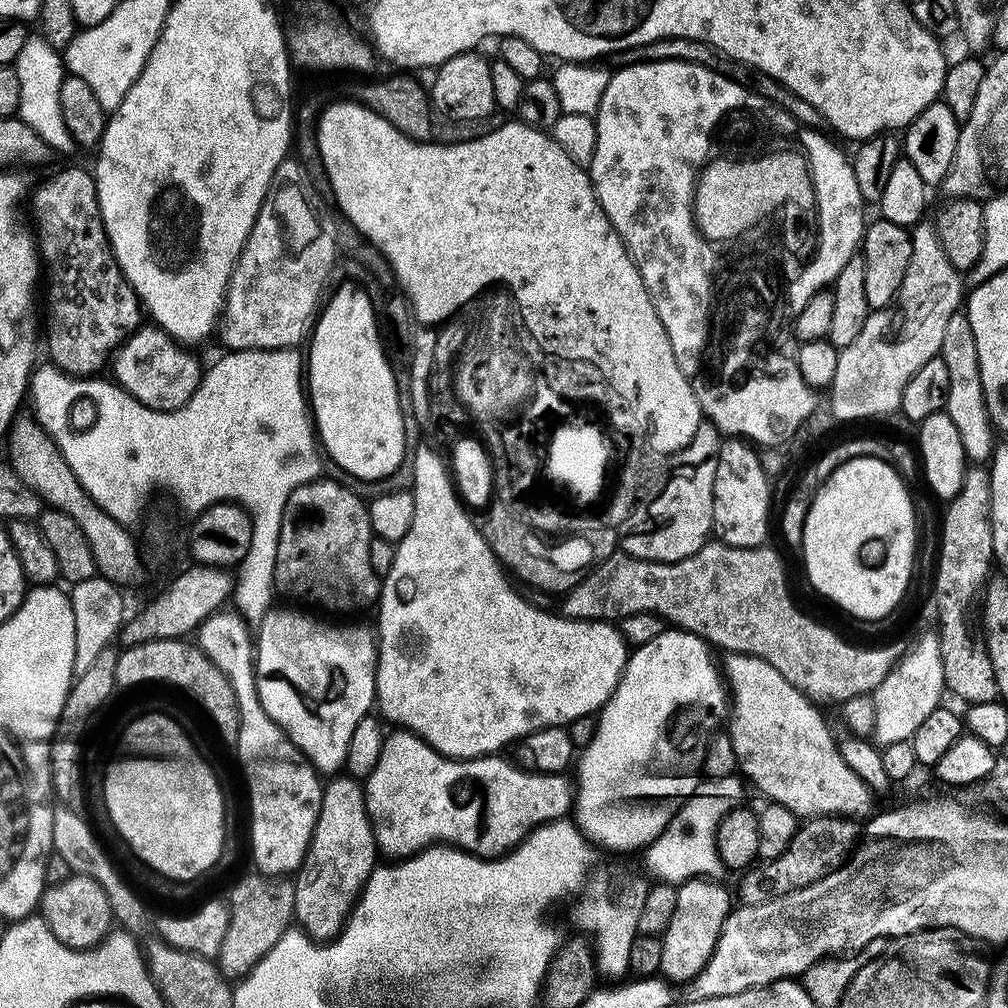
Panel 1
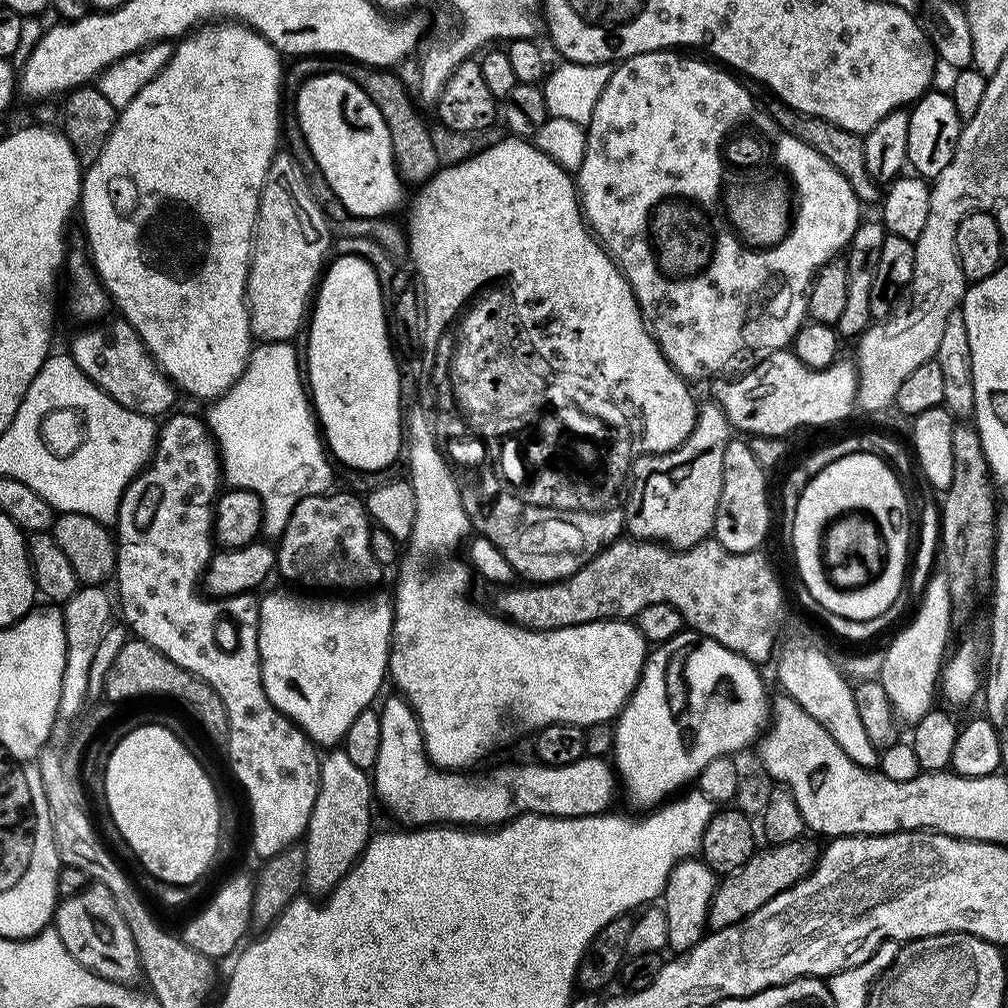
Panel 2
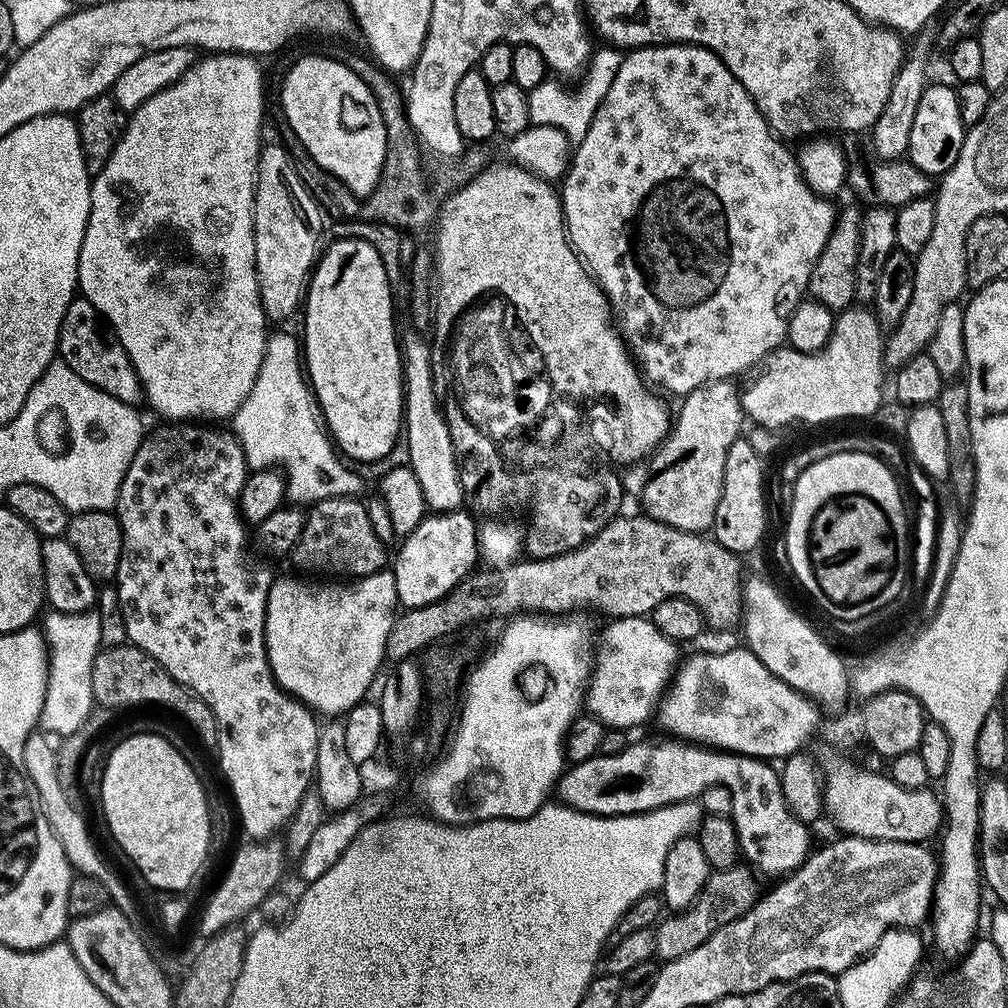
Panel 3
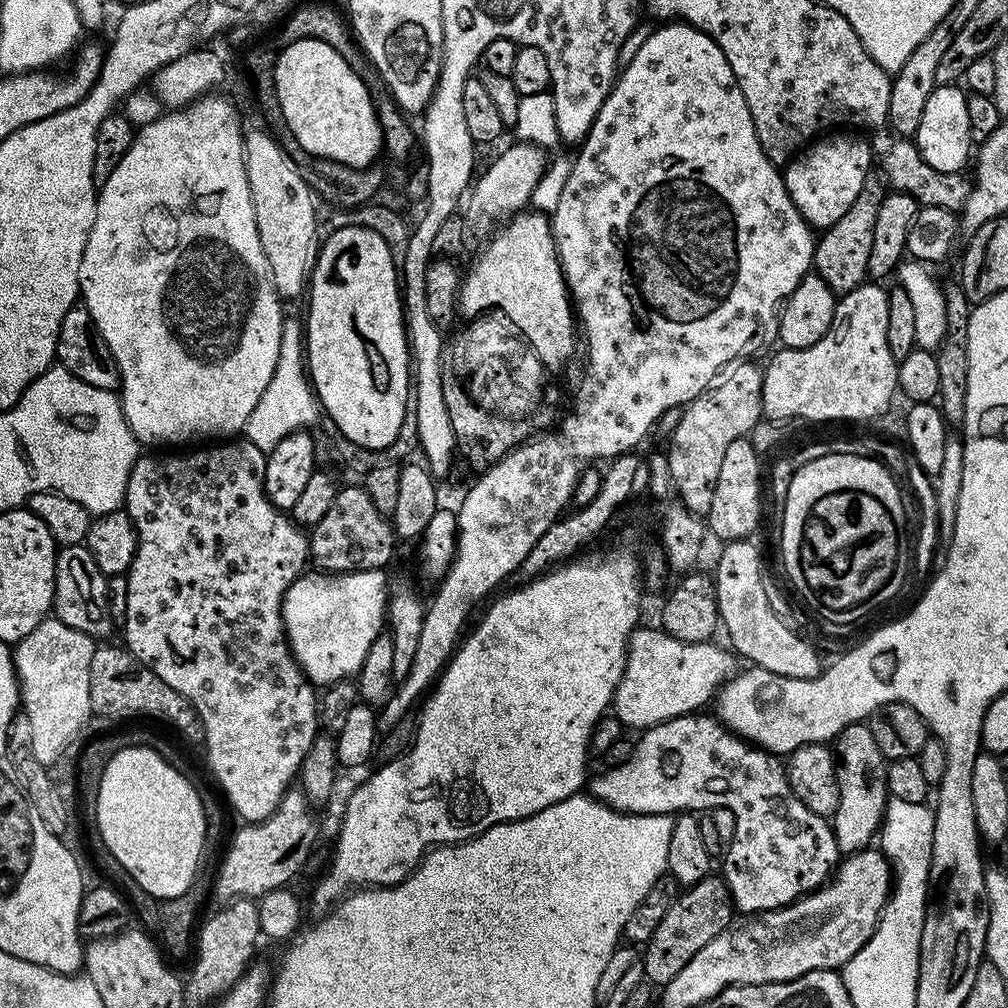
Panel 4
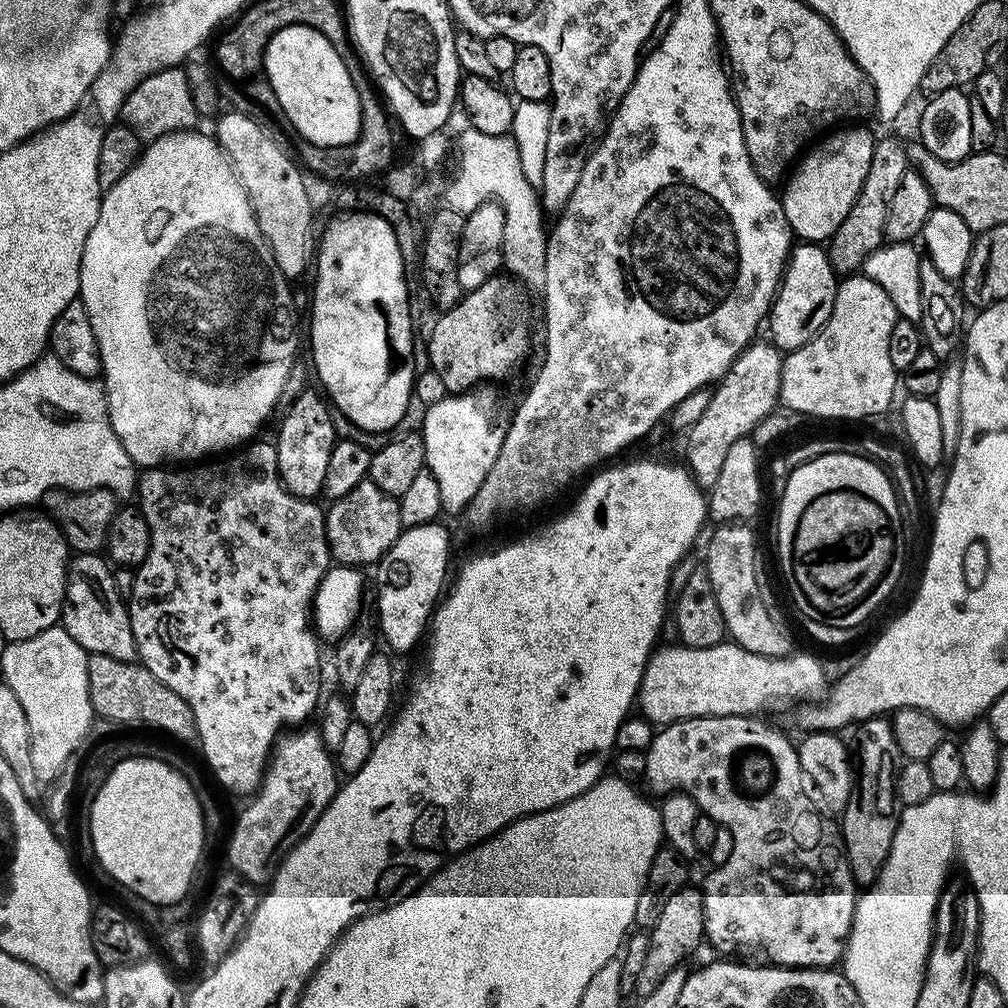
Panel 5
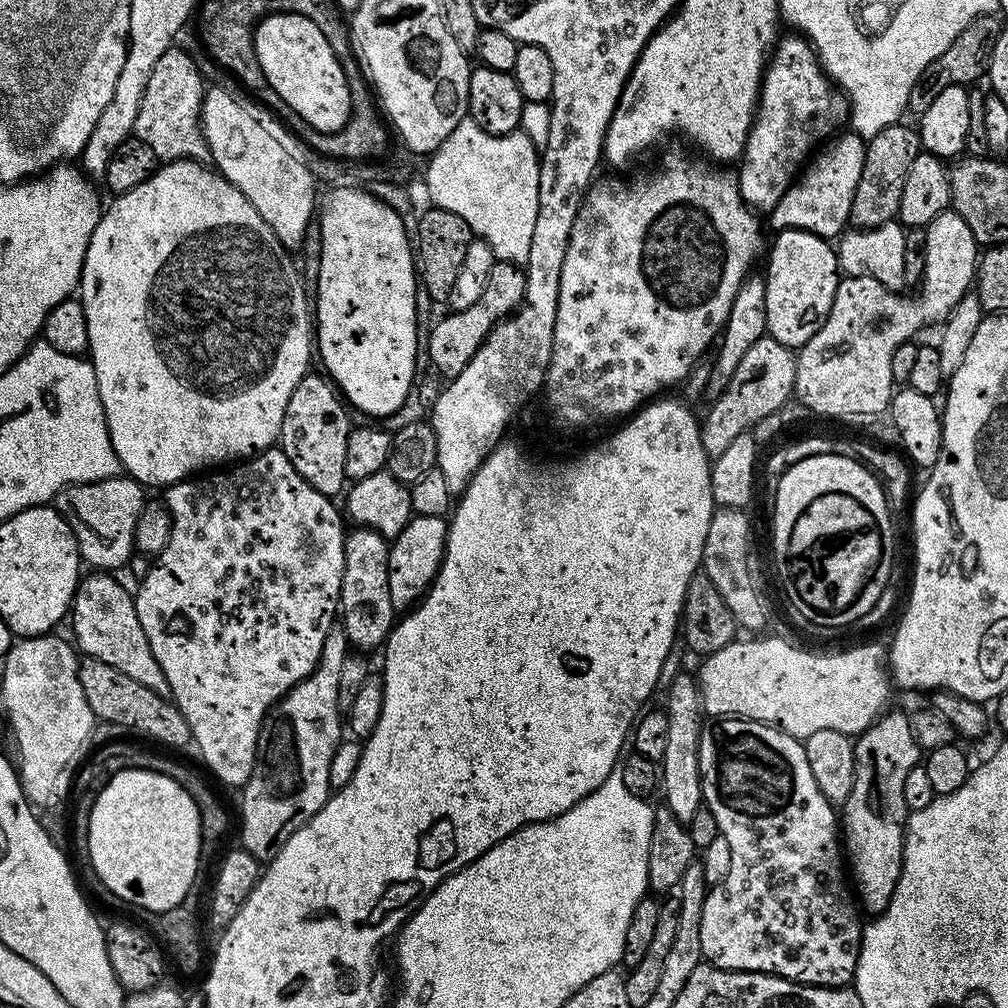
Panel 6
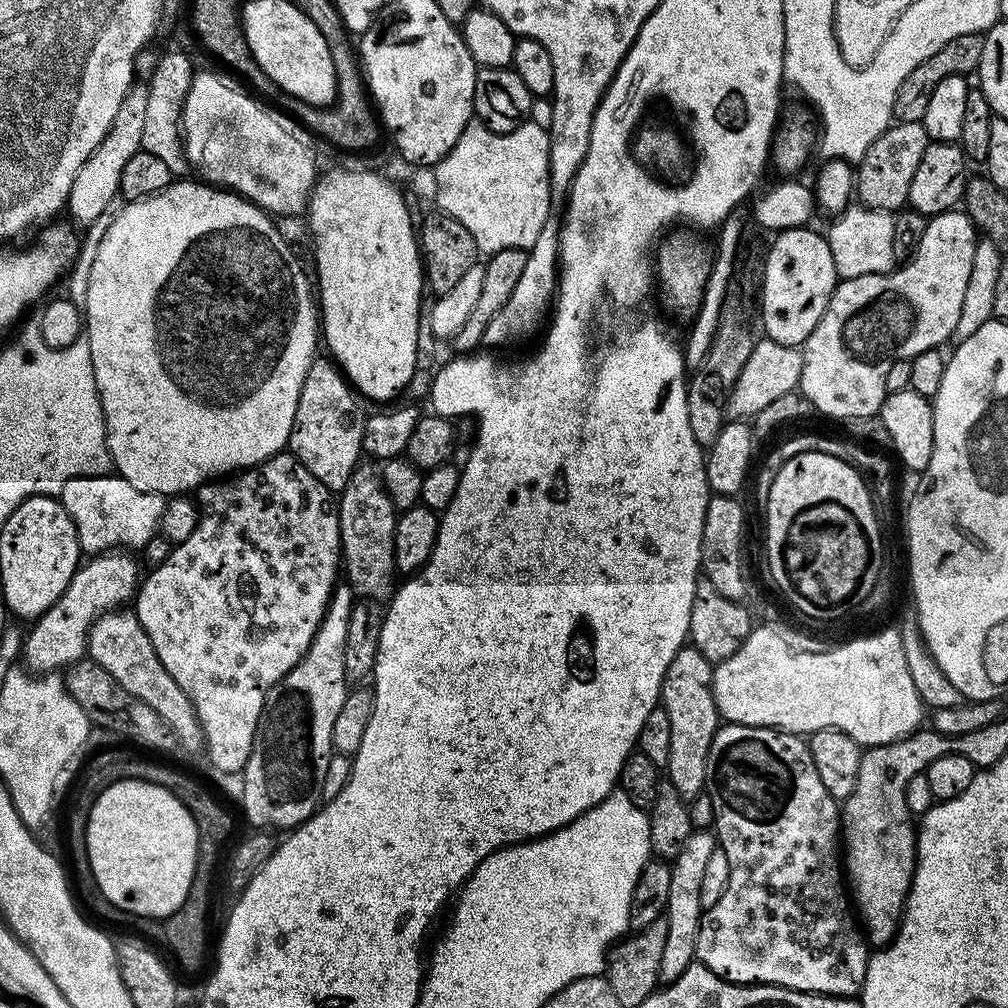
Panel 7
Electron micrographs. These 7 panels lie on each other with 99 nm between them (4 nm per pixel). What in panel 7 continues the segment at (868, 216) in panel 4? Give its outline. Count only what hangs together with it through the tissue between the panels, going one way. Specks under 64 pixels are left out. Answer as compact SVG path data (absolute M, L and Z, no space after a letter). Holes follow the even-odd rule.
M921 122L893 123L866 150L866 154L858 162L855 169L854 196L866 208L897 213L908 203L910 181L918 170L918 162L922 162L922 154L926 154L926 146L930 143L924 125Z

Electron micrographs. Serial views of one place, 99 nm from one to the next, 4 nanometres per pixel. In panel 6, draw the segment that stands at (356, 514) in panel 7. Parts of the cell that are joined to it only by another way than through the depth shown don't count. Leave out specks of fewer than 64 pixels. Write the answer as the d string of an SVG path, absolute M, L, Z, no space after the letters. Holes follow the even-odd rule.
M353 527L351 531L344 537L344 569L342 570L342 590L340 591L340 602L338 605L338 620L344 629L346 638L348 639L349 645L353 649L359 650L361 653L371 653L371 648L379 649L383 645L384 641L387 640L388 636L392 632L392 626L398 619L398 610L390 602L390 584L388 578L388 549L390 547L389 541L385 540L382 534L378 534L374 530L369 528L357 528Z

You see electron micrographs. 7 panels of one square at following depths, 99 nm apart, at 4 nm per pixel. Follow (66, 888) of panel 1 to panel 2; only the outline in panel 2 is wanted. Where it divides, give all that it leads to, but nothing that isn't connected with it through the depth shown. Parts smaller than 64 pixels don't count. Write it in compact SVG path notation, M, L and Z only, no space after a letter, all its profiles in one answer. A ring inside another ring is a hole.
M93 883L72 898L60 900L56 906L54 931L62 938L62 946L86 970L115 984L135 985L141 979L140 955L134 946L130 926L106 886Z

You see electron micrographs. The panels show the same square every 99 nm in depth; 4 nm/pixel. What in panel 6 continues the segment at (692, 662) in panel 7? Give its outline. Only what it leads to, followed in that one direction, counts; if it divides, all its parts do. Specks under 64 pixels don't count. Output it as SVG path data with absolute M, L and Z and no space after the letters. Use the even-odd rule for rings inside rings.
M680 676L668 688L668 729L666 730L666 750L658 768L658 784L664 788L664 800L673 815L681 822L689 822L702 806L700 794L700 771L696 762L696 744L700 740L702 725L702 701L697 685L688 676Z

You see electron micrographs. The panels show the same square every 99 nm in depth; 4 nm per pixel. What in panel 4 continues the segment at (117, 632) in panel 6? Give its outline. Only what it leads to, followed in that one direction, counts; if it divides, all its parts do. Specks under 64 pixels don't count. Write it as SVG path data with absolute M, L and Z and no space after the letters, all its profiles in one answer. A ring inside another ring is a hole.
M66 544L57 551L52 612L66 626L82 630L93 638L108 636L114 631L108 605L108 577L98 570L98 562L94 562L94 556L84 544Z

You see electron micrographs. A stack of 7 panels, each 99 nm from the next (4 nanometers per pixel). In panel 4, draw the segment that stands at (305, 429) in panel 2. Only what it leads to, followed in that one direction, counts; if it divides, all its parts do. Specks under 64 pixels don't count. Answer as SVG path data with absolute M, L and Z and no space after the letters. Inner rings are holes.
M288 318L284 321L282 346L278 350L278 366L274 370L274 378L270 378L270 386L266 386L262 398L258 398L258 406L254 406L254 414L250 414L246 439L267 454L274 446L278 446L278 442L282 442L282 438L301 431L305 426L315 425L317 420L318 400L306 371L306 340L302 335L302 324L301 321L299 324Z

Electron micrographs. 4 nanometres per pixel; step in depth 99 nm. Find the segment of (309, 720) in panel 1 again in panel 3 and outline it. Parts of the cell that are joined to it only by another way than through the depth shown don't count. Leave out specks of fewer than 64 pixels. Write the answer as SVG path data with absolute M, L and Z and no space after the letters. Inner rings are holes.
M385 570L351 582L304 580L273 579L264 627L268 661L274 678L285 692L308 705L313 713L325 712L325 717L336 718L347 714L353 706L369 695L368 687L371 686L380 663L385 663L386 638L398 612L395 574L392 570Z

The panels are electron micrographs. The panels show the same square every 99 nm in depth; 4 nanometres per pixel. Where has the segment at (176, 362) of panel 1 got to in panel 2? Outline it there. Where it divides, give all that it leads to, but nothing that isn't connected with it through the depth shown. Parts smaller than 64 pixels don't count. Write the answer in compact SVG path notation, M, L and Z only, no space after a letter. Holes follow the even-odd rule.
M116 318L113 324L108 323L85 327L88 328L85 332L80 332L73 338L70 355L78 370L82 370L82 374L86 374L86 378L90 378L94 386L114 398L114 402L126 406L126 410L134 410L134 414L153 418L167 417L177 407L176 385L156 365L156 360L148 353L142 338L129 326L127 320Z

